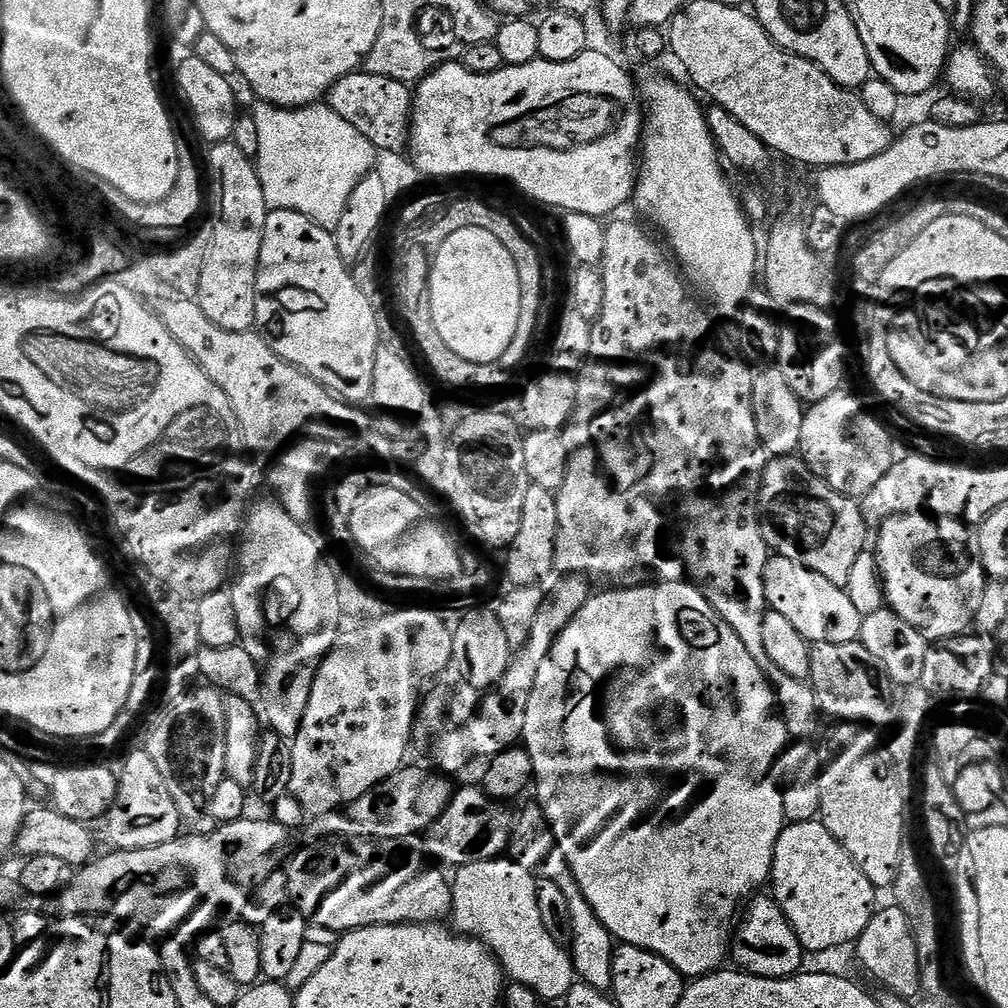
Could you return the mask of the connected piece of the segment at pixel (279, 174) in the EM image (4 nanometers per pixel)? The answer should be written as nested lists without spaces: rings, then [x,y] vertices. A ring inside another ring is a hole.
[[[256,102],[253,105],[253,108],[250,109],[250,115],[255,125],[258,126],[258,152],[254,163],[258,178],[262,182],[262,194],[266,194],[266,206],[270,210],[294,210],[298,214],[310,218],[310,222],[322,226],[327,232],[335,233],[338,222],[342,222],[342,214],[346,214],[346,206],[350,202],[350,194],[354,194],[354,190],[358,187],[358,182],[362,182],[362,178],[373,175],[375,168],[372,167],[376,164],[378,149],[372,145],[370,138],[362,138],[360,131],[354,130],[354,126],[350,126],[350,122],[346,122],[346,118],[341,118],[339,114],[334,114],[334,110],[329,108],[327,103],[311,104],[305,108],[279,108],[276,104],[263,102]]]

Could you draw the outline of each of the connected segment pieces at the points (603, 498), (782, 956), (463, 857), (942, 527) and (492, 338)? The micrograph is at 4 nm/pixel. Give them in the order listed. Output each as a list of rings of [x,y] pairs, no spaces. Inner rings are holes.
[[[613,219],[611,221],[613,224],[609,223],[604,229],[605,256],[602,273],[605,280],[605,298],[601,316],[592,325],[591,359],[579,373],[576,382],[576,409],[568,422],[568,427],[563,429],[568,451],[568,470],[566,482],[562,482],[559,492],[556,493],[558,538],[554,550],[555,571],[570,576],[589,578],[597,576],[600,580],[609,580],[609,585],[626,588],[653,582],[669,584],[687,577],[691,584],[704,595],[706,602],[710,602],[710,606],[714,606],[717,614],[731,626],[734,634],[742,638],[742,646],[750,650],[750,658],[758,662],[758,666],[768,677],[768,682],[776,694],[778,714],[784,719],[789,737],[796,742],[811,741],[813,739],[811,736],[819,730],[820,720],[822,721],[820,705],[816,703],[816,695],[811,683],[808,680],[790,678],[790,674],[784,674],[782,670],[778,670],[770,654],[766,654],[766,645],[762,643],[762,622],[770,611],[764,585],[764,571],[770,549],[760,529],[760,487],[764,477],[764,467],[768,464],[770,457],[758,438],[758,425],[754,423],[754,402],[752,401],[754,372],[748,369],[750,364],[747,359],[727,352],[723,342],[716,340],[715,334],[712,333],[711,318],[692,301],[692,296],[688,293],[689,285],[678,271],[677,265],[670,259],[665,245],[643,223],[640,225],[632,220],[615,220]]]
[[[764,894],[757,895],[747,905],[747,908],[749,906],[748,913],[746,908],[743,913],[744,921],[742,916],[735,929],[730,956],[733,961],[736,959],[735,967],[747,972],[750,976],[781,980],[787,976],[797,975],[805,967],[806,953],[800,944],[798,934],[794,934],[786,914],[776,905],[775,899],[765,896]]]
[[[457,787],[446,810],[442,810],[440,817],[426,833],[427,855],[441,865],[452,864],[451,866],[503,857],[509,851],[514,827],[513,813],[511,816],[504,808],[507,807],[501,801],[493,800],[483,787]]]
[[[911,512],[910,514],[902,514],[901,516],[891,516],[889,520],[879,525],[877,534],[874,536],[874,544],[876,540],[876,548],[874,547],[874,555],[878,566],[880,567],[880,576],[884,580],[884,598],[887,607],[896,612],[902,618],[906,618],[906,622],[910,622],[910,626],[914,626],[914,630],[918,630],[918,634],[922,634],[930,642],[937,642],[946,639],[954,639],[956,636],[965,635],[973,627],[976,615],[980,609],[982,602],[982,594],[984,589],[988,587],[990,580],[984,571],[983,556],[980,553],[979,535],[963,520],[953,520],[950,516],[942,516],[933,518],[931,515],[923,512]]]
[[[467,228],[458,230],[458,234],[450,234],[446,242],[435,249],[431,261],[430,274],[430,310],[434,314],[434,326],[438,326],[438,334],[442,334],[446,346],[466,358],[466,362],[482,362],[493,366],[499,365],[502,354],[510,350],[510,342],[514,342],[514,334],[518,331],[518,318],[522,310],[522,286],[518,266],[488,228]]]

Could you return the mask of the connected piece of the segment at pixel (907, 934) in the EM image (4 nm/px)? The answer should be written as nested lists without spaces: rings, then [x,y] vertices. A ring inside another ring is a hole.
[[[881,907],[873,912],[872,921],[866,926],[864,933],[854,945],[860,964],[880,983],[881,989],[899,996],[915,997],[921,991],[918,946],[912,933],[910,918],[900,908]]]

